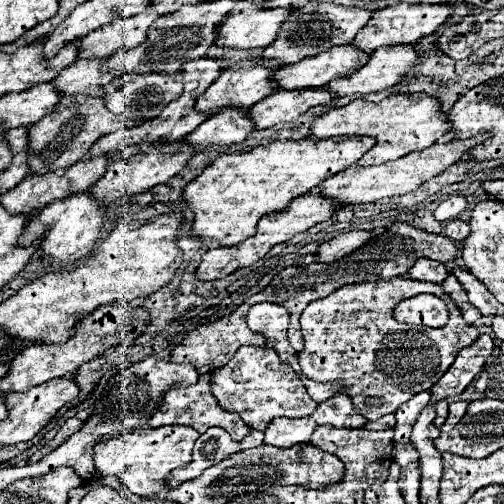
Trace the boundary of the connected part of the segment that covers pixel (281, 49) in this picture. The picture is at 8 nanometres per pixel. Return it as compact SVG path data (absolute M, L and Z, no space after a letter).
M306 2L284 22L284 28L280 28L278 38L264 48L262 56L276 58L284 64L294 64L302 58L326 52L332 46L350 44L356 38L356 34L368 24L370 18L372 18L372 12L364 8L340 6L336 2Z

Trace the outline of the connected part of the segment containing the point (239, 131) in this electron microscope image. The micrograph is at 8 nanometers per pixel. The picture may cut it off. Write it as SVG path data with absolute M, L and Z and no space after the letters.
M222 108L220 112L212 114L204 124L200 124L194 132L188 134L186 142L194 144L196 148L206 148L210 144L240 144L244 142L250 134L254 132L254 120L250 118L250 110L244 110L244 108Z

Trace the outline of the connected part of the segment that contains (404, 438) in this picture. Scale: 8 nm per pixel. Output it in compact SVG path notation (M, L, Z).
M424 390L418 392L416 396L412 396L408 402L404 402L398 410L396 410L396 426L394 426L394 442L400 444L408 444L410 434L412 434L412 426L418 418L418 414L422 412L422 408L426 408L432 400L432 392Z

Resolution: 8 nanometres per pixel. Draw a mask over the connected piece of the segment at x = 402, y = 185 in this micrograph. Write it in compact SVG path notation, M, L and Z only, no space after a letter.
M476 136L476 138L468 138L468 140L452 140L448 144L432 144L430 148L410 152L408 156L402 156L394 162L384 162L380 166L364 166L362 168L362 166L352 164L352 168L346 168L344 172L338 172L336 176L330 176L328 180L324 180L324 184L320 184L314 192L318 192L320 196L324 196L336 204L376 202L386 196L406 194L406 192L416 190L420 184L424 184L432 176L444 172L448 166L458 162L466 154L468 148L482 144L482 142L484 142L484 136Z

